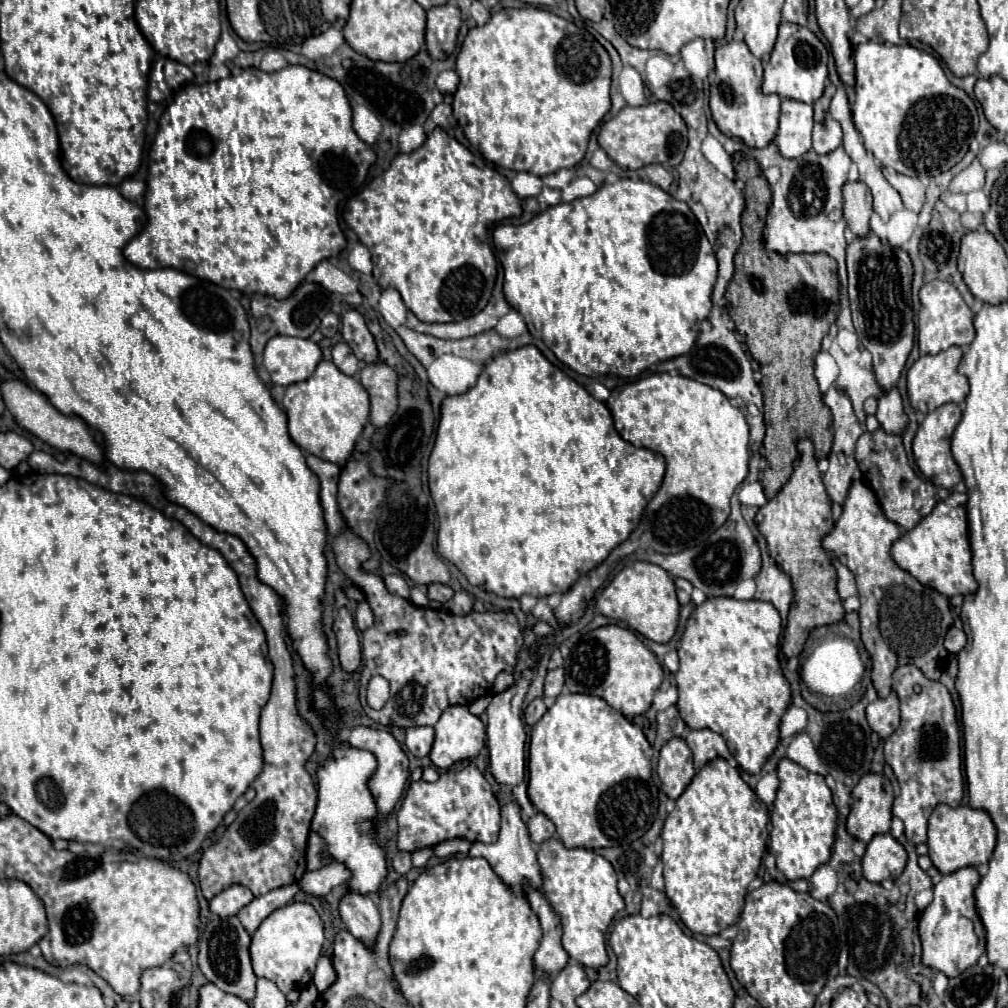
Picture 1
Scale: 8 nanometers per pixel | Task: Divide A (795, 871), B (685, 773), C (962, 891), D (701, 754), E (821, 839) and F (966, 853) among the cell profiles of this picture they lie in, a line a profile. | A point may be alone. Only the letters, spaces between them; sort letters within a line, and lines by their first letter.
A E
B
C
D
F

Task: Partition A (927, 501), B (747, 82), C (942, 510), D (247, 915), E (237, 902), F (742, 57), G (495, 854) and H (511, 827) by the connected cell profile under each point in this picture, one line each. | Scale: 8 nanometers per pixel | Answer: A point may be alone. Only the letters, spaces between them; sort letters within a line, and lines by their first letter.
A
B F
C
D
E
G H

